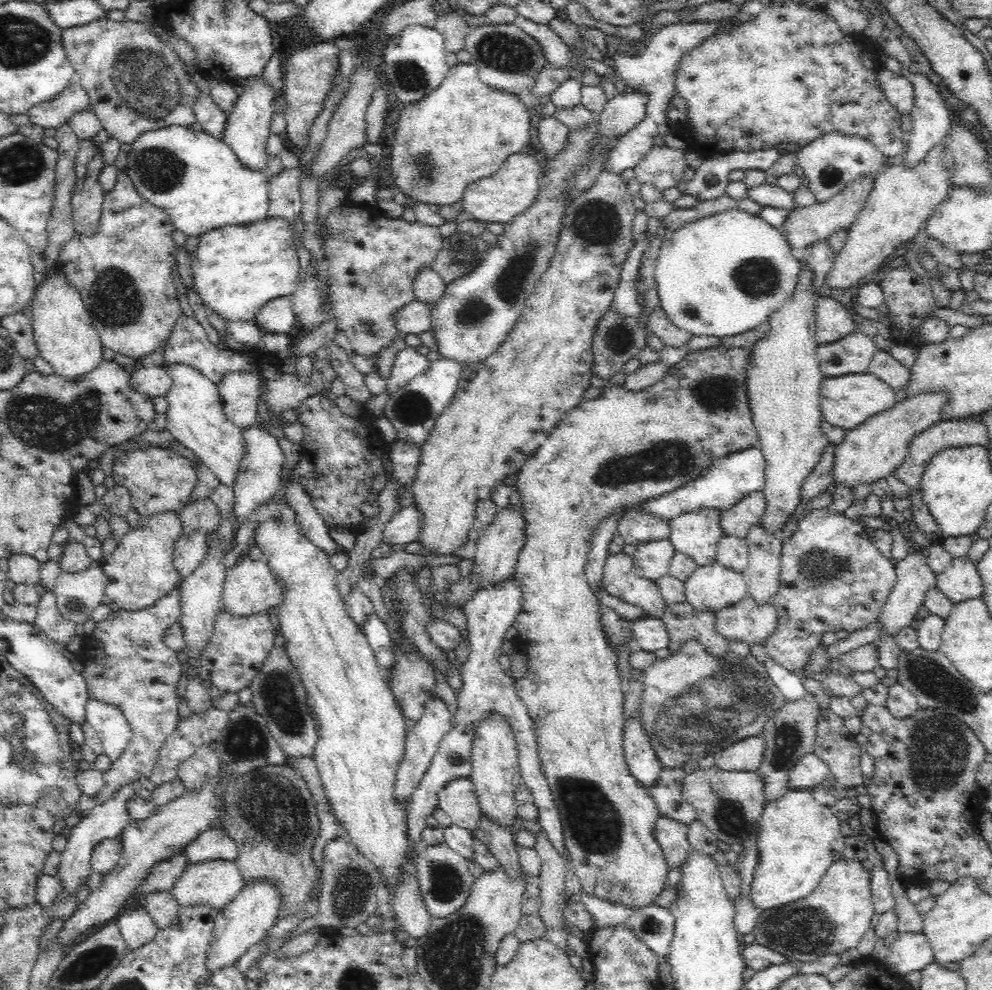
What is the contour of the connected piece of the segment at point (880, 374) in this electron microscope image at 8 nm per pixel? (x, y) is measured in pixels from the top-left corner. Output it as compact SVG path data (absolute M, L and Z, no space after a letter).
M878 349L870 363L870 372L900 393L911 380L909 368L902 366L889 352Z

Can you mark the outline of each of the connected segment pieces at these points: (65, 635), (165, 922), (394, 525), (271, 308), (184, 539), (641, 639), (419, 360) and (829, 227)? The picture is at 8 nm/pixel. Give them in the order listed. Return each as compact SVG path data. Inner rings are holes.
M46 591L39 598L37 605L37 615L35 625L44 632L44 634L53 640L59 646L66 646L76 635L73 622L66 620L58 610L54 592Z
M150 892L144 898L145 910L158 929L166 929L175 924L181 906L171 892Z
M416 503L408 504L407 508L400 510L397 514L392 516L392 520L384 526L382 530L381 542L384 544L408 544L420 539L420 534L425 530L425 514L418 509Z
M291 295L270 300L258 311L255 321L263 332L289 333L296 326Z
M195 531L190 535L181 536L173 548L173 565L182 580L190 576L191 572L204 560L208 552L206 531Z
M640 617L631 621L635 648L654 653L668 648L669 635L661 618Z
M410 345L399 351L392 364L390 377L387 379L386 392L391 395L398 388L406 386L416 375L428 368L433 358L433 354L425 357Z
M864 175L856 180L848 181L845 187L836 196L823 202L814 203L802 209L792 210L782 223L783 235L790 247L806 250L817 240L828 239L834 231L847 230L854 222L856 216L867 200L871 192L874 176Z

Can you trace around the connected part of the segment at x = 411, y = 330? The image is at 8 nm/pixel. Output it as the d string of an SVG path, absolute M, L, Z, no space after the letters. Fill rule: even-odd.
M414 300L409 302L405 307L396 311L396 327L402 336L407 334L420 335L422 332L430 330L431 316L430 309L432 303L420 302Z

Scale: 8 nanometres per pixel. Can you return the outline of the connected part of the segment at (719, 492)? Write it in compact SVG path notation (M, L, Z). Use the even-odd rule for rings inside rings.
M756 446L729 456L716 459L712 466L708 467L703 474L673 492L662 494L660 498L648 499L639 502L638 510L647 510L651 514L657 514L660 518L670 521L675 517L696 512L700 509L717 509L726 511L732 509L735 504L752 492L762 491L766 480L766 460L761 449Z

